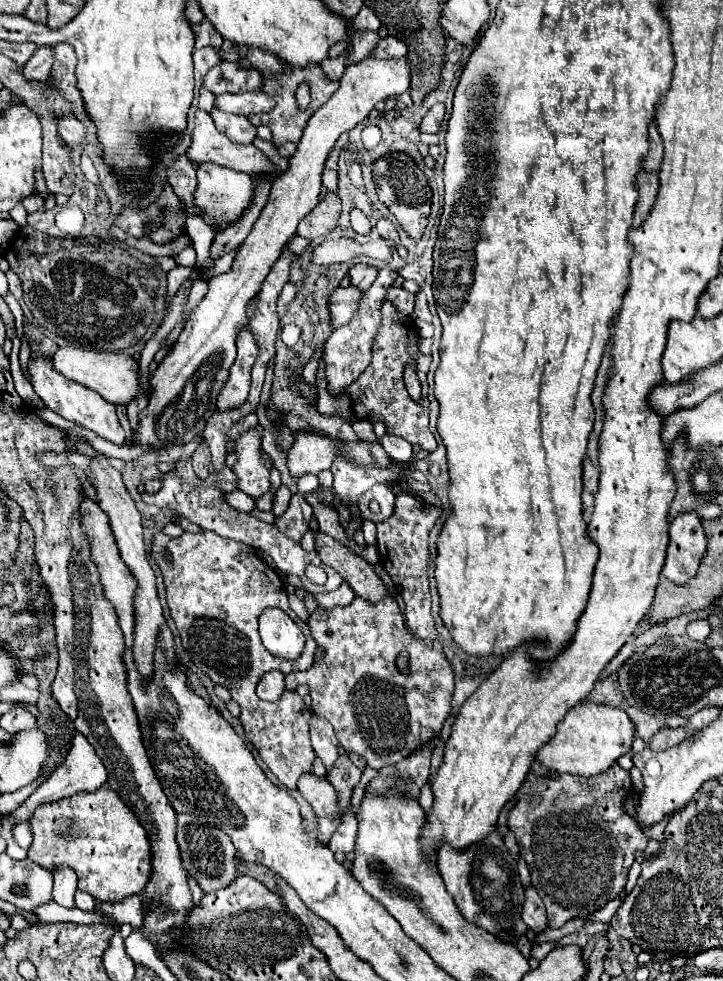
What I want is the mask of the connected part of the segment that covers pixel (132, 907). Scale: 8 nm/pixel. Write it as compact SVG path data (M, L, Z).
M131 895L119 903L97 903L97 911L103 911L119 923L129 923L133 929L139 929L143 923L143 903L139 895Z

